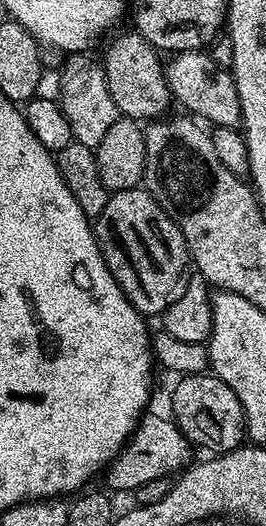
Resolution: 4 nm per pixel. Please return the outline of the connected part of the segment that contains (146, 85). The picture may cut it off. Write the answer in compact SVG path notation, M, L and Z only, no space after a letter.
M130 31L117 37L108 46L107 57L101 61L101 67L107 79L109 94L113 94L113 102L117 102L120 114L129 120L155 122L173 104L171 88L167 85L165 60L138 31Z

